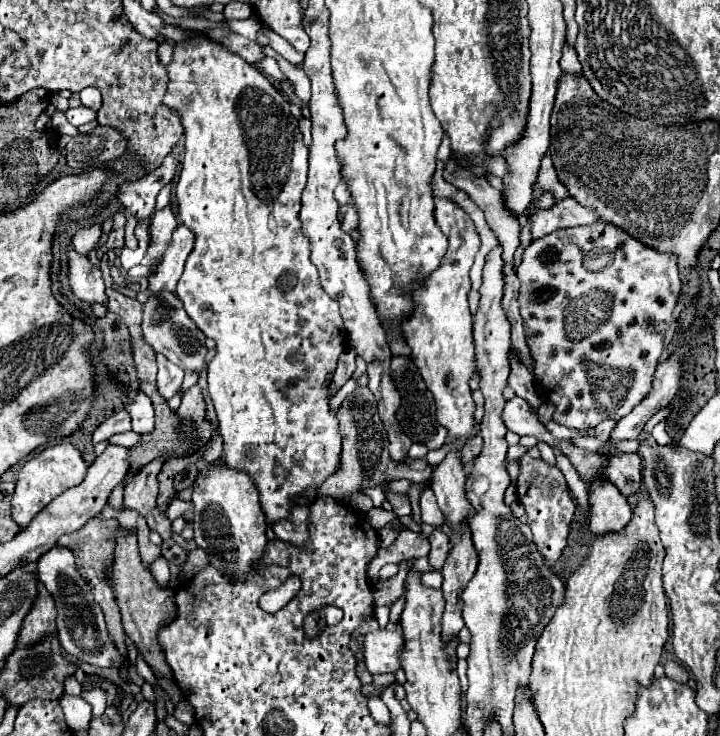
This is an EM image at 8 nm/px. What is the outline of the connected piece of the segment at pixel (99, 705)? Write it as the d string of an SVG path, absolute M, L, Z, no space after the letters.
M96 686L92 688L90 692L84 692L82 698L92 704L92 714L94 716L102 716L104 710L106 710L106 702L108 702L108 692L102 688L102 686Z

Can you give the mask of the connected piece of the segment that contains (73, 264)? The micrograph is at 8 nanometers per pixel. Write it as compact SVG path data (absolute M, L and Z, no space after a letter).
M68 246L68 266L70 266L70 286L78 298L92 304L106 302L100 268L96 268L86 256L78 254L72 246Z

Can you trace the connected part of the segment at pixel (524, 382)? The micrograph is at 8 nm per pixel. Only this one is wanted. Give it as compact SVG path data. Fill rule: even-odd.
M514 350L510 352L510 376L508 376L508 386L516 392L516 396L522 396L524 400L528 400L534 406L542 404L540 392L536 388L536 380L534 374L526 370L524 364L520 364L520 360L516 358Z

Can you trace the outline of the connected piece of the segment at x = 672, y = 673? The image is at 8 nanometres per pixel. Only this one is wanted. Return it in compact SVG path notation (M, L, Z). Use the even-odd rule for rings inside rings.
M666 662L664 670L666 670L666 676L672 678L672 680L676 680L676 682L688 682L688 678L690 678L688 672L686 672L686 668L680 666L678 662Z

